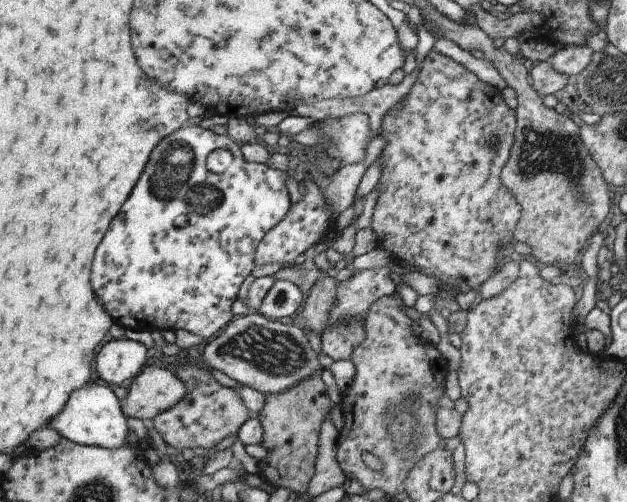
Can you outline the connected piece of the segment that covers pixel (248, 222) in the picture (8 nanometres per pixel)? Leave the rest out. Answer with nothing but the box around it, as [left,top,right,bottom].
[91,126,290,339]

